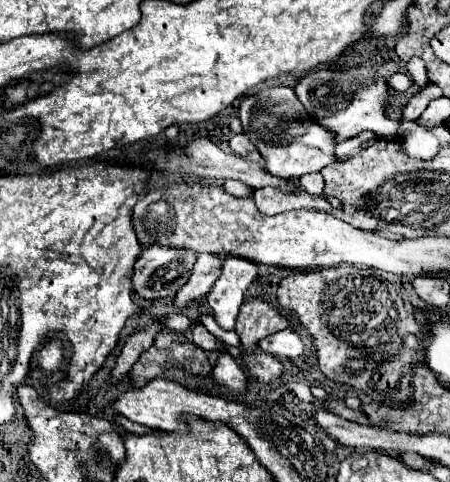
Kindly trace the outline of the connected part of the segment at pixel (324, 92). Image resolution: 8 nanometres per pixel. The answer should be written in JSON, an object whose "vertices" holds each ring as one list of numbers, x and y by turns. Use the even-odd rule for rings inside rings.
{"vertices":[[387,59,381,65,373,63,361,63,355,69,337,69,337,71,313,71,301,77,295,85,295,93,299,101,305,105,309,115,315,115,315,119,329,131,333,131,337,137,337,143,355,137,363,131,373,131,381,139,395,139,397,127,389,125,387,117,387,105,391,87,387,79,391,75,399,73,399,63,395,59]]}

